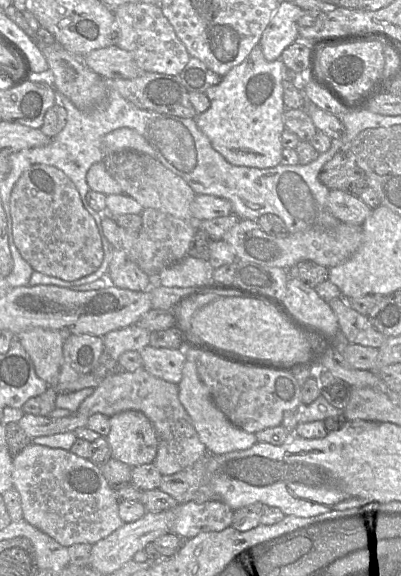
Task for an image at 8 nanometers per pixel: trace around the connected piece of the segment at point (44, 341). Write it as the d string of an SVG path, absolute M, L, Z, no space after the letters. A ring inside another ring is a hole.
M39 327L27 329L16 335L16 338L31 358L37 376L50 387L56 387L59 384L59 373L63 359L63 344L67 335L71 334Z

